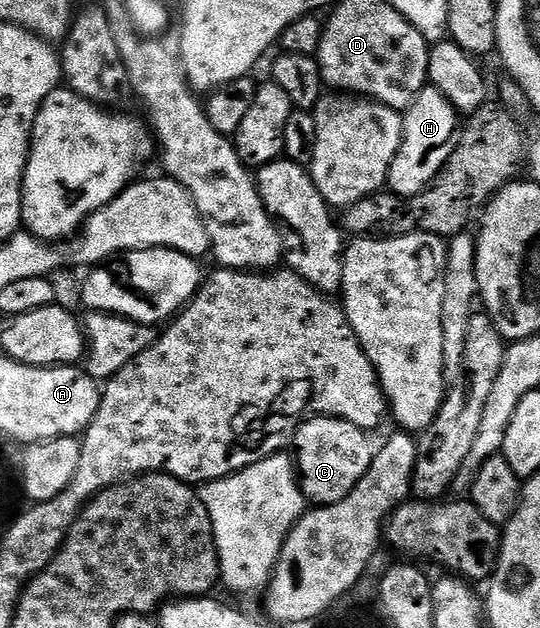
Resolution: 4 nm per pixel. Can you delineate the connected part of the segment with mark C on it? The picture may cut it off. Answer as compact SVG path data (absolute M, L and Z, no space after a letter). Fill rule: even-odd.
M308 416L295 433L293 461L297 466L297 484L308 502L336 505L344 501L357 483L371 470L373 444L364 430L339 417Z

